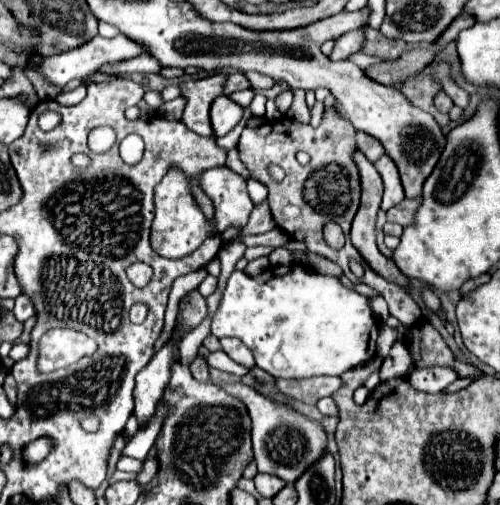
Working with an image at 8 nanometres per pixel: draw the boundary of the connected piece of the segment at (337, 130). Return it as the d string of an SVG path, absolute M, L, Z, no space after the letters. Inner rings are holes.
M331 108L325 118L321 120L321 126L315 130L311 126L303 126L291 118L283 118L277 122L267 122L259 128L245 128L241 134L241 140L237 144L239 148L239 160L245 164L245 168L249 170L253 180L259 180L267 186L269 190L269 206L271 206L271 214L275 218L275 224L291 234L293 240L303 242L307 246L307 252L319 254L331 262L335 262L337 266L341 266L343 274L351 280L351 282L361 282L367 284L369 288L373 288L377 294L381 294L387 304L389 304L389 314L395 316L403 326L411 326L421 318L421 310L415 304L415 300L401 290L399 286L387 282L385 278L381 278L379 274L375 274L365 260L361 258L361 254L357 252L357 248L351 244L349 240L349 228L351 228L351 220L359 208L359 194L361 194L361 186L359 186L359 172L357 166L353 162L353 152L357 150L355 146L355 128L349 120L339 118L335 114L335 108ZM299 150L305 150L311 156L311 162L307 166L301 166L295 158L295 154ZM269 164L279 164L285 170L285 180L283 182L273 182L267 166ZM325 222L339 222L339 226L345 232L345 246L341 250L333 250L325 244L323 240L323 224ZM357 260L363 268L365 268L365 276L361 280L357 280L353 276L353 272L349 270L349 262Z

